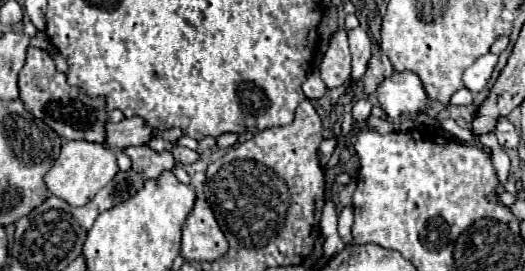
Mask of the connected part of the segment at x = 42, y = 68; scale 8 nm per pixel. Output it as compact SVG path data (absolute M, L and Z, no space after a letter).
M29 46L27 60L19 72L19 98L25 108L49 128L53 128L63 140L87 140L105 146L105 124L109 122L109 110L103 98L91 98L81 88L69 86L63 72L55 70L53 58L41 48Z

